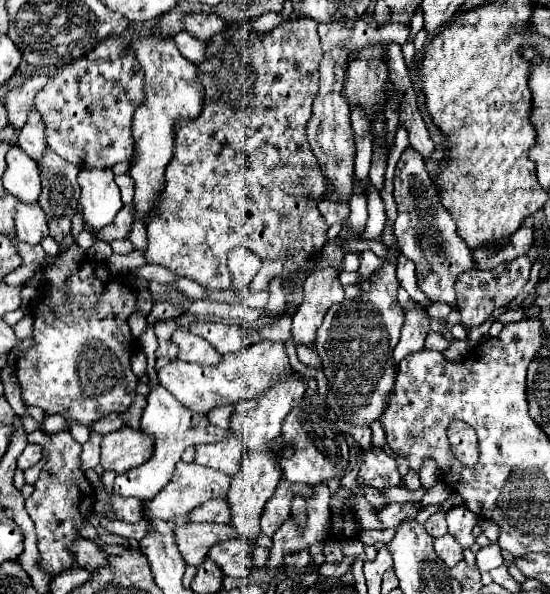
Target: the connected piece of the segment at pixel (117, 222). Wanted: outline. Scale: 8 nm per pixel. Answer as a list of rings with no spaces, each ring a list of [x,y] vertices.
[[[123,206],[119,210],[117,218],[109,226],[103,226],[101,230],[97,230],[97,236],[101,236],[103,242],[125,240],[125,238],[129,238],[131,226],[133,226],[133,208],[131,206]]]

